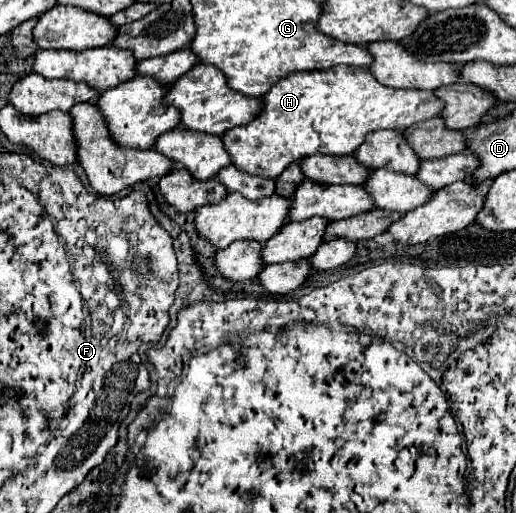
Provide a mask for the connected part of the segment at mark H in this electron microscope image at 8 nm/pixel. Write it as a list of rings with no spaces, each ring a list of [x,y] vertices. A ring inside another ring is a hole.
[[[334,66],[328,70],[306,70],[276,82],[262,96],[260,114],[244,126],[226,130],[222,142],[236,168],[252,176],[274,180],[288,164],[304,156],[352,154],[368,132],[382,128],[402,130],[434,118],[440,110],[442,102],[436,100],[432,92],[380,86],[366,68]]]

